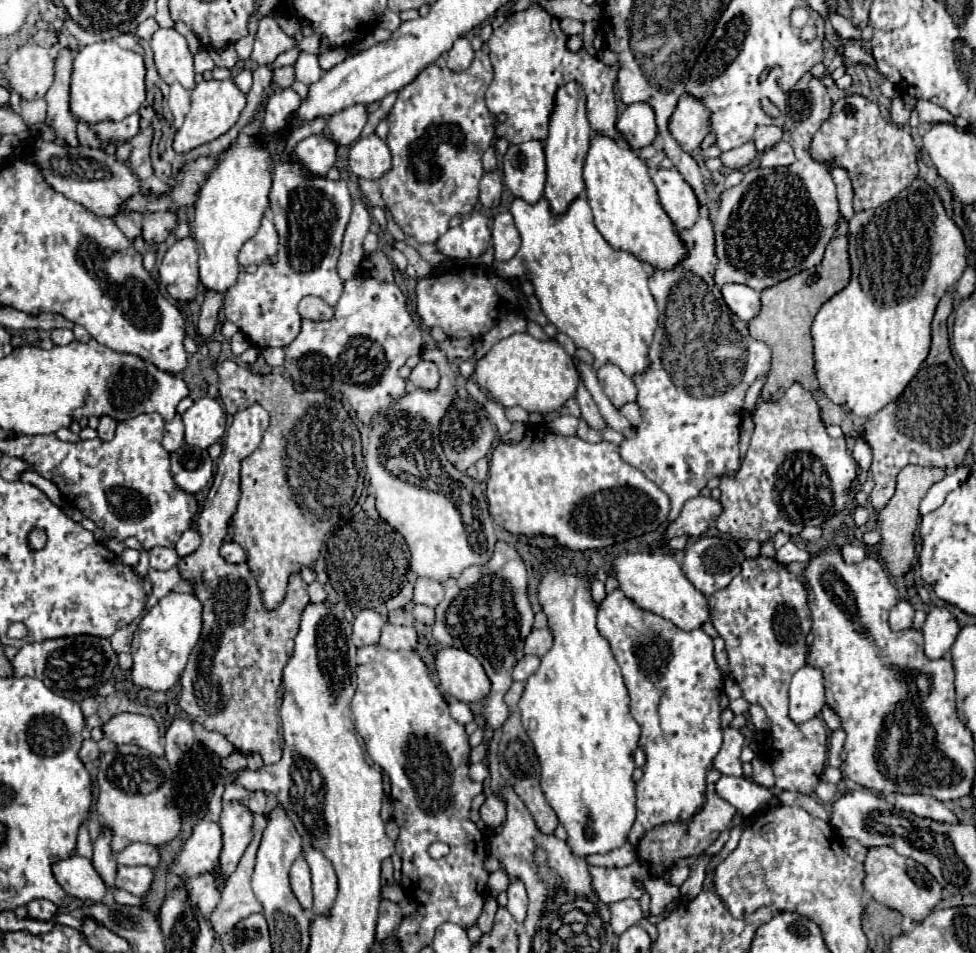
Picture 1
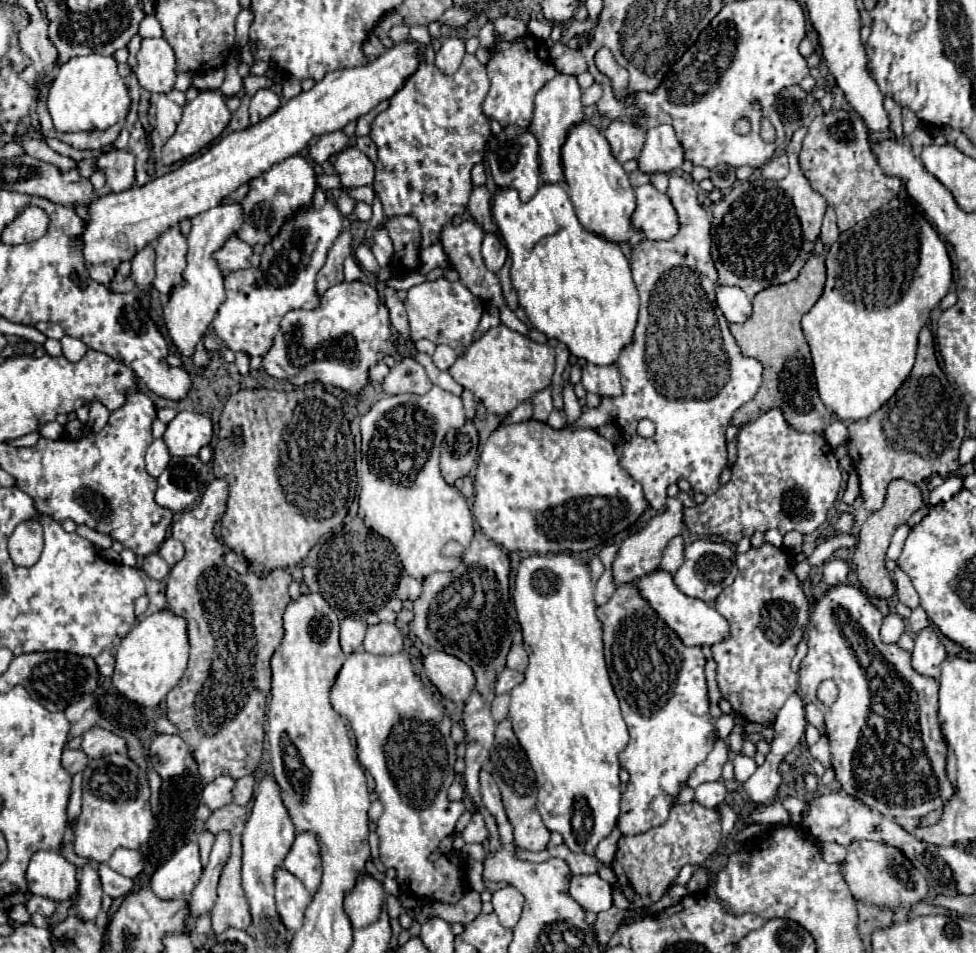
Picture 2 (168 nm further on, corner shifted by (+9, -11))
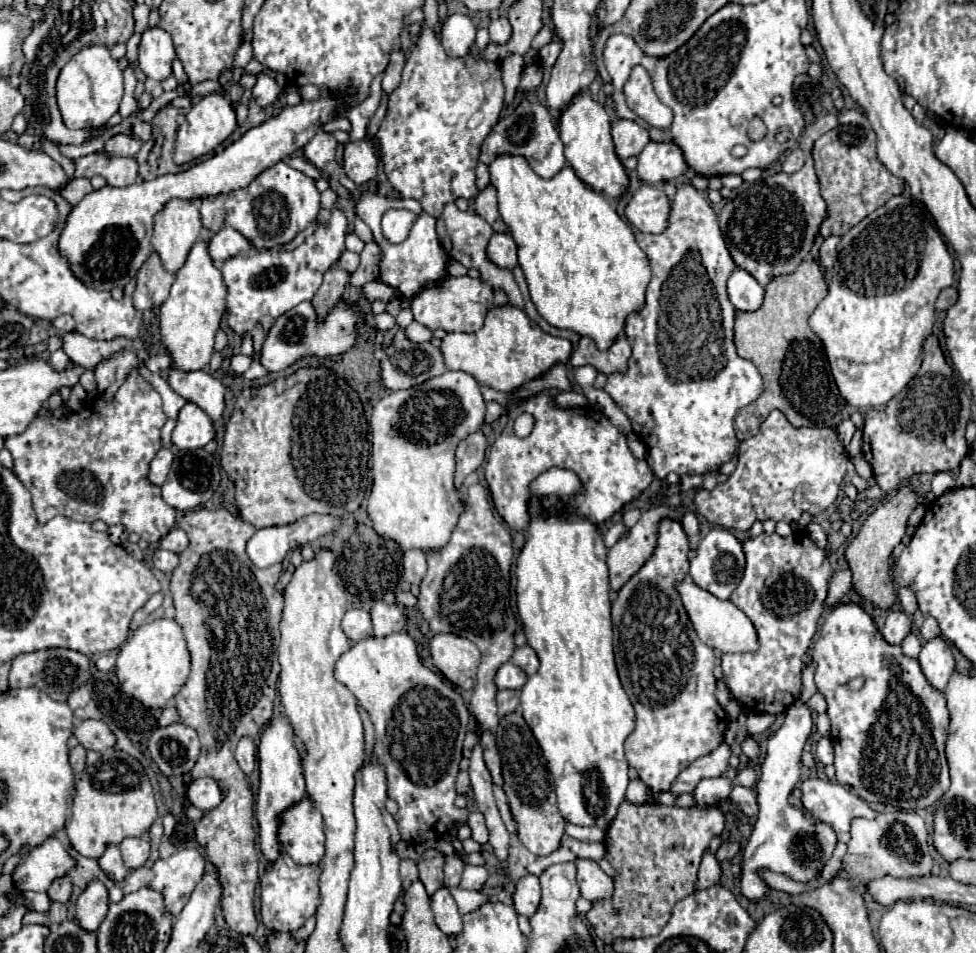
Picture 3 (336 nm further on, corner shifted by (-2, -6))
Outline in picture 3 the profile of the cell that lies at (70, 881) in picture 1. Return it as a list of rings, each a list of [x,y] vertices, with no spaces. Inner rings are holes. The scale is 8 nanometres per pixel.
[[[47,838],[41,846],[35,846],[15,868],[13,882],[21,890],[47,892],[53,878],[67,874],[73,868],[73,858],[61,846],[57,838]]]

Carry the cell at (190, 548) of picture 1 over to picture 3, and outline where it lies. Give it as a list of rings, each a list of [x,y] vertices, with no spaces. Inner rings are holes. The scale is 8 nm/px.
[[[171,528],[161,540],[159,540],[159,546],[169,550],[169,552],[175,552],[175,554],[181,554],[181,550],[185,550],[185,546],[189,546],[189,538],[187,534],[181,530],[181,528]]]

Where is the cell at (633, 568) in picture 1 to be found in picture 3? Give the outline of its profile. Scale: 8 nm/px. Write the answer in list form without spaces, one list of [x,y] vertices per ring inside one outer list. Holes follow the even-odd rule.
[[[691,580],[677,582],[677,592],[681,594],[683,606],[697,630],[697,636],[711,648],[717,648],[721,652],[755,652],[759,648],[757,644],[757,630],[753,622],[741,612],[731,600],[719,600],[707,590],[701,590]]]

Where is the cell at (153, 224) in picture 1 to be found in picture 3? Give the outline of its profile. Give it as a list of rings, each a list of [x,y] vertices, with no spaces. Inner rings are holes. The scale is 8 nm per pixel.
[[[151,254],[149,260],[137,272],[137,286],[133,292],[133,306],[135,310],[151,310],[161,306],[167,296],[169,288],[175,282],[175,276],[169,274],[157,254]]]

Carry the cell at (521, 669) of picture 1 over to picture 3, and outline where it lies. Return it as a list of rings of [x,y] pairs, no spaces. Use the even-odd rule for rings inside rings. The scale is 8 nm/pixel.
[[[511,662],[501,664],[499,670],[497,670],[497,674],[495,674],[495,686],[499,690],[507,690],[507,688],[519,690],[519,688],[523,688],[525,682],[527,682],[527,674],[521,668],[513,666]]]

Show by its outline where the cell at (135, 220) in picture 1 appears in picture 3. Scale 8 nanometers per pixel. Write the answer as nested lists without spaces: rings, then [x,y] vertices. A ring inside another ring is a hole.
[[[73,178],[73,180],[69,180],[69,182],[63,186],[63,190],[59,188],[57,192],[59,192],[71,206],[75,206],[85,194],[93,192],[93,188],[91,188],[89,178]]]

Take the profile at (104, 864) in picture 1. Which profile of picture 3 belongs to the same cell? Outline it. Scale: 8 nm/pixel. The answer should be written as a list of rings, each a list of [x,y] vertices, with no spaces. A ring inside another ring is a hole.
[[[91,882],[77,898],[77,914],[75,914],[77,924],[85,932],[95,932],[107,914],[107,906],[109,906],[109,896],[105,884]]]

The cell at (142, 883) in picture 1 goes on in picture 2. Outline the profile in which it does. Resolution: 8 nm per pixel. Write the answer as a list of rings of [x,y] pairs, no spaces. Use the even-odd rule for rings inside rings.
[[[106,863],[98,865],[98,873],[100,873],[100,881],[102,881],[102,887],[104,887],[104,893],[110,895],[112,899],[128,895],[132,891],[132,887],[134,887],[134,879],[118,875]]]

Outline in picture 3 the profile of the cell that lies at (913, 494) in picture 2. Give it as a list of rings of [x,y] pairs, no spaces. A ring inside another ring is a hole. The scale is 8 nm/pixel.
[[[909,488],[897,490],[883,506],[879,504],[877,510],[863,522],[859,534],[849,542],[845,550],[845,562],[853,574],[853,588],[855,592],[871,602],[875,608],[891,608],[895,604],[895,588],[889,576],[889,556],[893,548],[905,536],[905,526],[911,510],[917,506],[917,494]]]

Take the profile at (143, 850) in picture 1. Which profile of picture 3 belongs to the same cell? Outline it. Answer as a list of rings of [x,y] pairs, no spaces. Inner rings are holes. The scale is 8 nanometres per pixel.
[[[125,838],[121,844],[121,856],[123,862],[129,870],[135,870],[139,866],[143,866],[149,858],[149,842],[141,840],[141,838]]]

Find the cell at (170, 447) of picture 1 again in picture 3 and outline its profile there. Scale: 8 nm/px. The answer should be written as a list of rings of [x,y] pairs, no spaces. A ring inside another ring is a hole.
[[[161,448],[161,450],[157,452],[157,456],[151,460],[147,480],[149,480],[151,484],[155,484],[155,486],[161,486],[161,484],[165,482],[165,474],[169,474],[171,462],[173,462],[173,452]]]

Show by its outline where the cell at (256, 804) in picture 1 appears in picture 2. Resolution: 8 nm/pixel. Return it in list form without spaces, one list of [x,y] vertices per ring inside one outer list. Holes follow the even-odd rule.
[[[246,775],[236,779],[236,787],[234,787],[234,803],[236,805],[248,805],[248,801],[252,799],[252,789],[254,789],[254,777]]]

